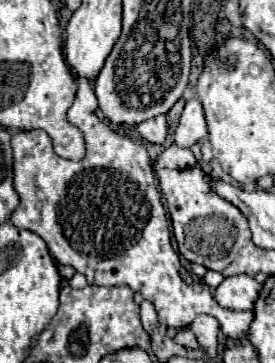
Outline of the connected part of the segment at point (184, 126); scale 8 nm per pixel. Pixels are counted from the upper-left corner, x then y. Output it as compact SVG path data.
M193 98L193 100L187 100L185 110L181 114L179 126L175 130L175 144L189 148L203 138L207 138L205 112L203 112L201 102L197 98Z

